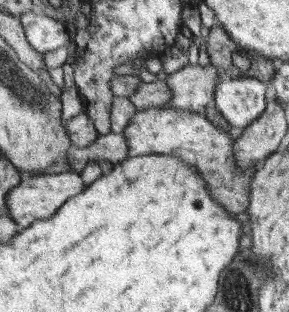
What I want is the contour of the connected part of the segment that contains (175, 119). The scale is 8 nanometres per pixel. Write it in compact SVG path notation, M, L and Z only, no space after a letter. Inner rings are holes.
M153 107L138 110L134 114L124 132L121 134L128 141L128 157L142 155L170 155L180 157L188 165L192 165L200 177L208 185L210 197L218 201L229 213L242 213L250 207L250 180L261 164L238 169L234 157L234 140L238 137L237 131L226 133L208 121L203 112L176 110L170 107Z

